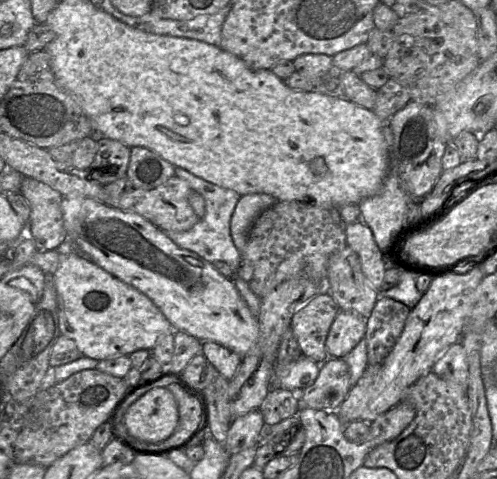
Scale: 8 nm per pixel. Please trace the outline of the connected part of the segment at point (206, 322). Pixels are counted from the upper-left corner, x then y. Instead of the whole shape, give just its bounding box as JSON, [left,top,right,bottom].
[61,197,260,357]

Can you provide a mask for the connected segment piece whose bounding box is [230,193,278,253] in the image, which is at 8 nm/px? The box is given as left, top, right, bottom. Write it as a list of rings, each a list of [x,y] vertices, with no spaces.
[[[265,193],[242,195],[230,221],[230,233],[234,245],[242,253],[247,244],[249,231],[259,215],[276,204],[275,197]]]

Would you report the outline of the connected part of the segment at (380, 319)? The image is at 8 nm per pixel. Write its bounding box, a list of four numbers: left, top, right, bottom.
[364,299,410,365]

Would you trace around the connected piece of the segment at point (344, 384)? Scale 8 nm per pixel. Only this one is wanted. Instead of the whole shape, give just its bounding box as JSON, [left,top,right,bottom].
[299,358,351,409]

